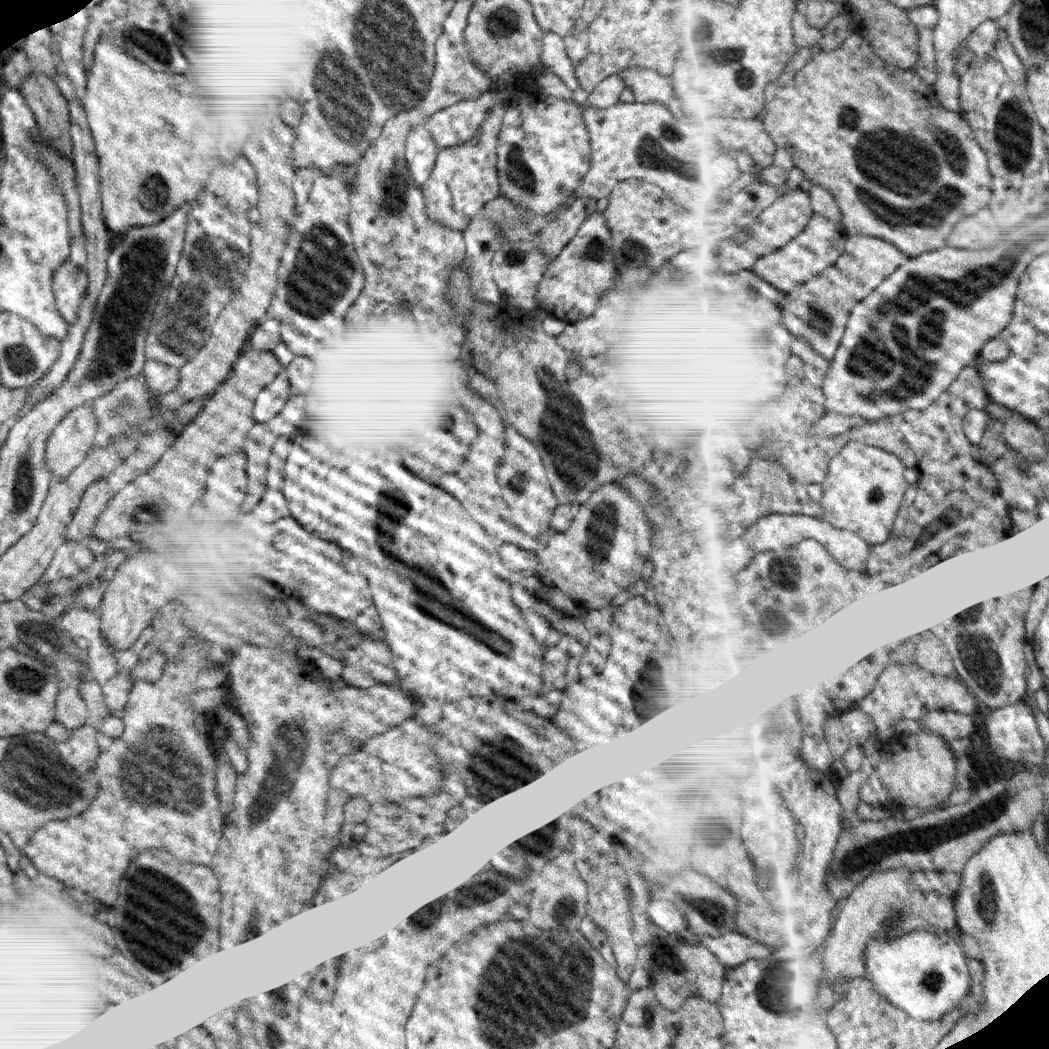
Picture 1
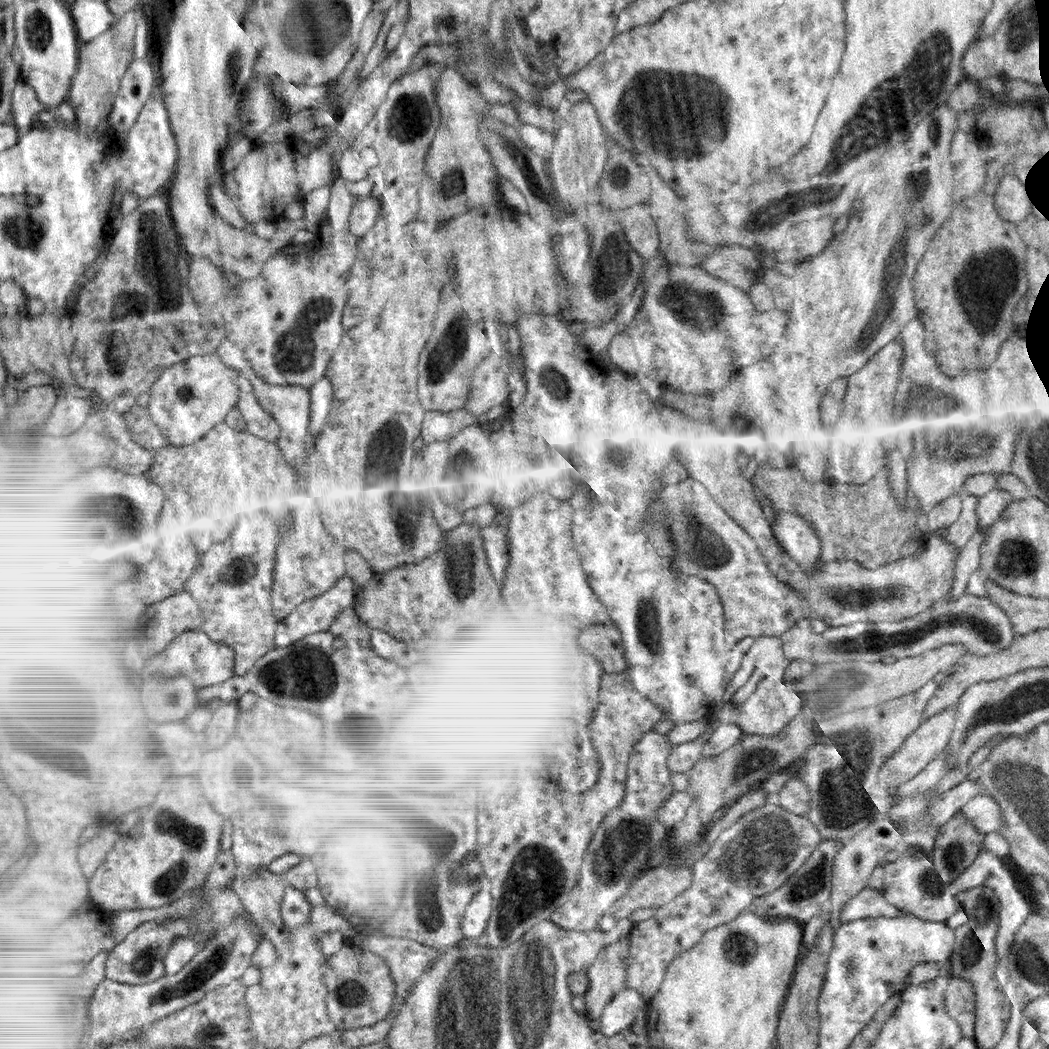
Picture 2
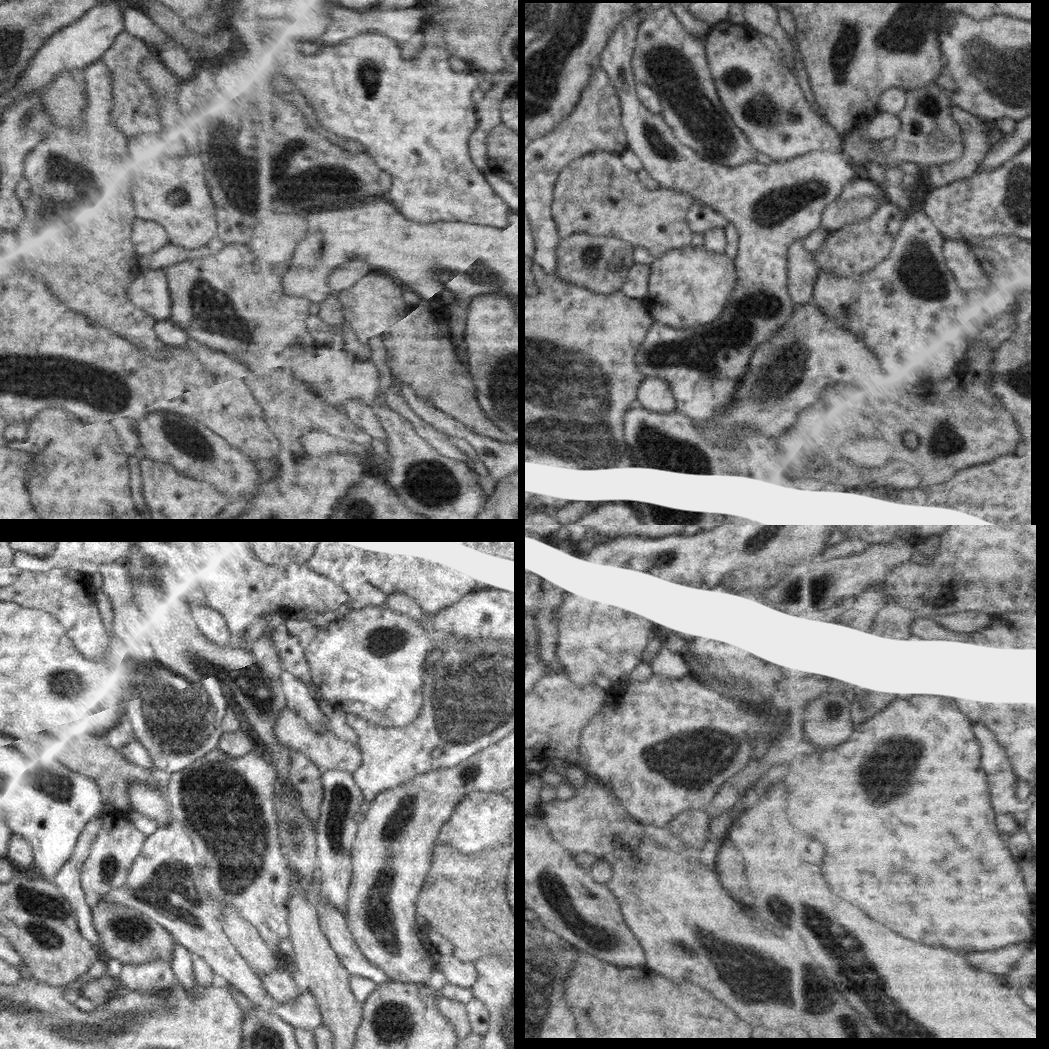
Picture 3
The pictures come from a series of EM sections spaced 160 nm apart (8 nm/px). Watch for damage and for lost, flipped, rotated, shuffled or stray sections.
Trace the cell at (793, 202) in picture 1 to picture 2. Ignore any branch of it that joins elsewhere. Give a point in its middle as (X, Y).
(194, 653)

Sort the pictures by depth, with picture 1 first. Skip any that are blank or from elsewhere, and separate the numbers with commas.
1, 2, 3

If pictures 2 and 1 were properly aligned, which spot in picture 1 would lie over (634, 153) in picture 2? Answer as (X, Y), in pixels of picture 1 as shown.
(553, 938)

